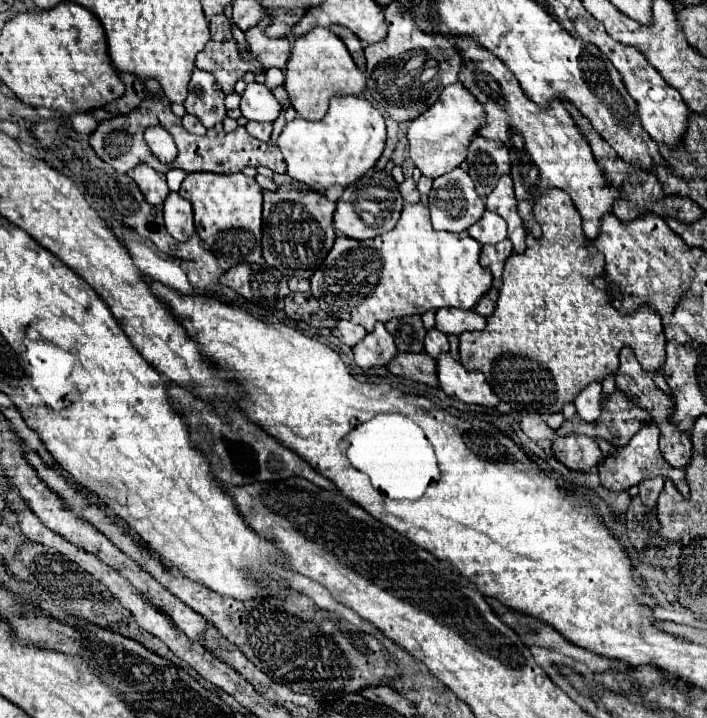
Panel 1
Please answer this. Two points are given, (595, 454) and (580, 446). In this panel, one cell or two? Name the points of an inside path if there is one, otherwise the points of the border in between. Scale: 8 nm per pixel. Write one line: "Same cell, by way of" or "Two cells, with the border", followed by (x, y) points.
Same cell, by way of (588, 450)

